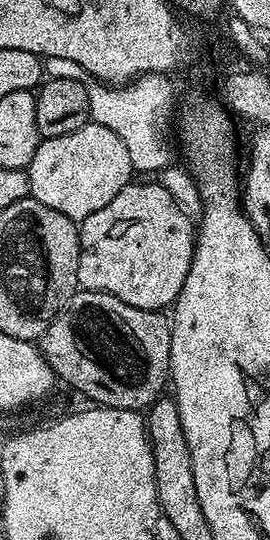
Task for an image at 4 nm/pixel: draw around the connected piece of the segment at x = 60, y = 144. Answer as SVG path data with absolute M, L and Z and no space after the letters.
M89 123L85 127L77 127L77 131L69 131L69 135L57 135L40 140L31 164L25 172L31 184L30 196L45 203L45 207L53 207L53 211L61 211L61 215L65 215L71 221L81 223L89 215L93 215L93 211L101 211L105 203L110 203L117 196L117 191L132 184L131 176L136 170L130 162L128 148L120 136L108 127Z

